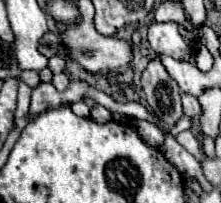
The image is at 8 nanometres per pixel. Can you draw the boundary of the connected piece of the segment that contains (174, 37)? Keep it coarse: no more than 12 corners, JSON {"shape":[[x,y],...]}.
{"shape":[[152,23],[148,41],[156,53],[192,61],[192,47],[176,23]]}

